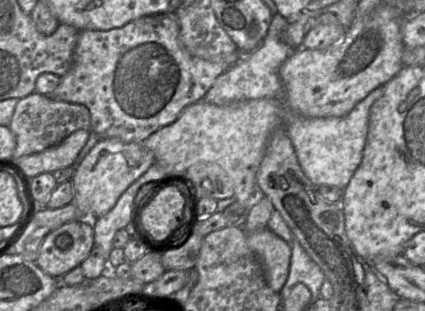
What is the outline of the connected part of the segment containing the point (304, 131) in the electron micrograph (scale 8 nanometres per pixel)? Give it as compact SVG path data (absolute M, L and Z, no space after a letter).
M383 86L374 89L344 117L305 118L287 111L284 127L303 173L315 186L346 188L362 161L371 106L382 94Z

